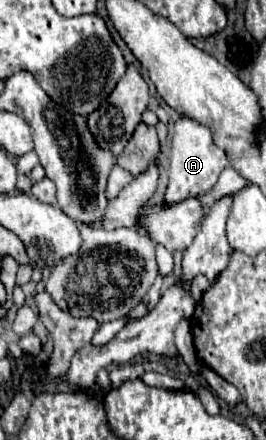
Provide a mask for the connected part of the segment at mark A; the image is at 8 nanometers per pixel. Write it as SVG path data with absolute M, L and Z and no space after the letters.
M181 118L175 124L175 132L173 132L173 146L171 146L171 168L169 168L169 184L165 190L165 202L167 204L177 204L185 198L191 196L201 196L205 192L209 192L221 170L229 164L225 152L221 148L215 146L211 130L201 126L199 122L191 120L191 118Z

